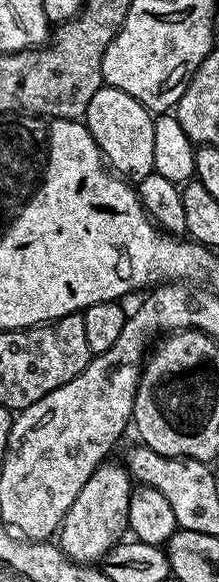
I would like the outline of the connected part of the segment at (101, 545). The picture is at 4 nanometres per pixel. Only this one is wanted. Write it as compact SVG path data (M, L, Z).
M112 460L104 462L94 472L94 476L86 480L82 492L78 492L74 504L70 504L70 512L66 512L60 525L59 548L74 563L96 564L107 559L110 548L117 546L129 533L128 513L134 479L127 469L120 467L119 470L114 462Z

